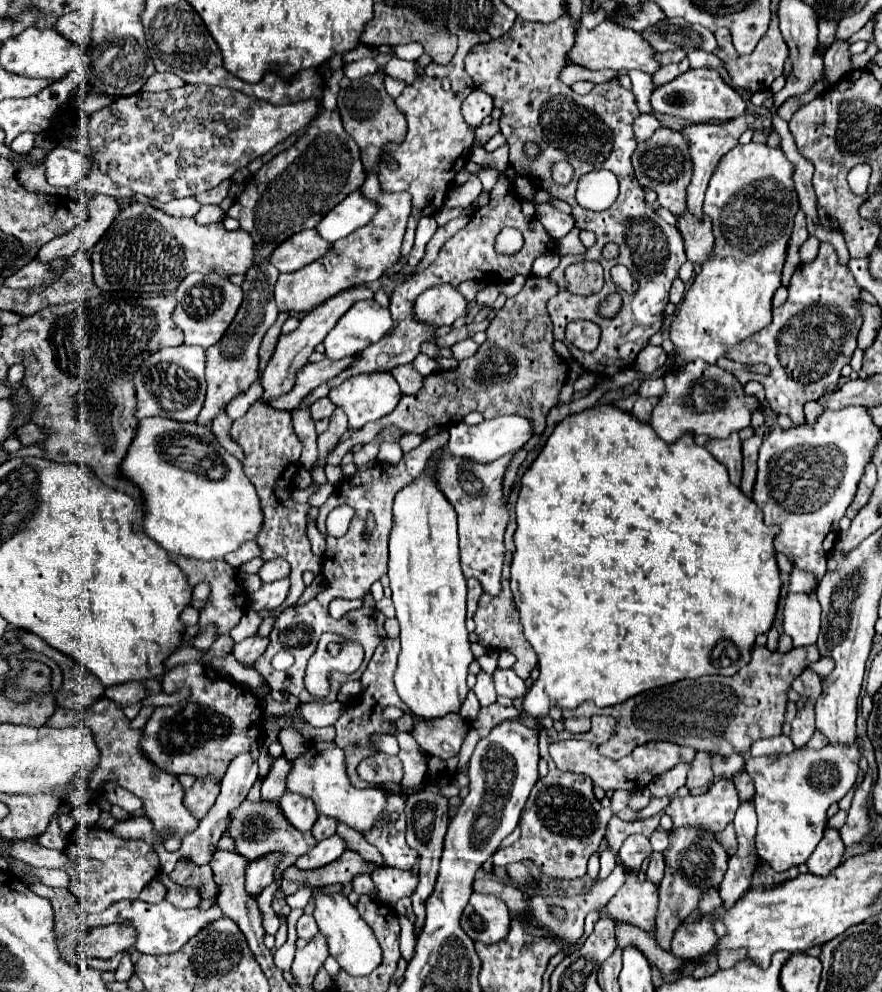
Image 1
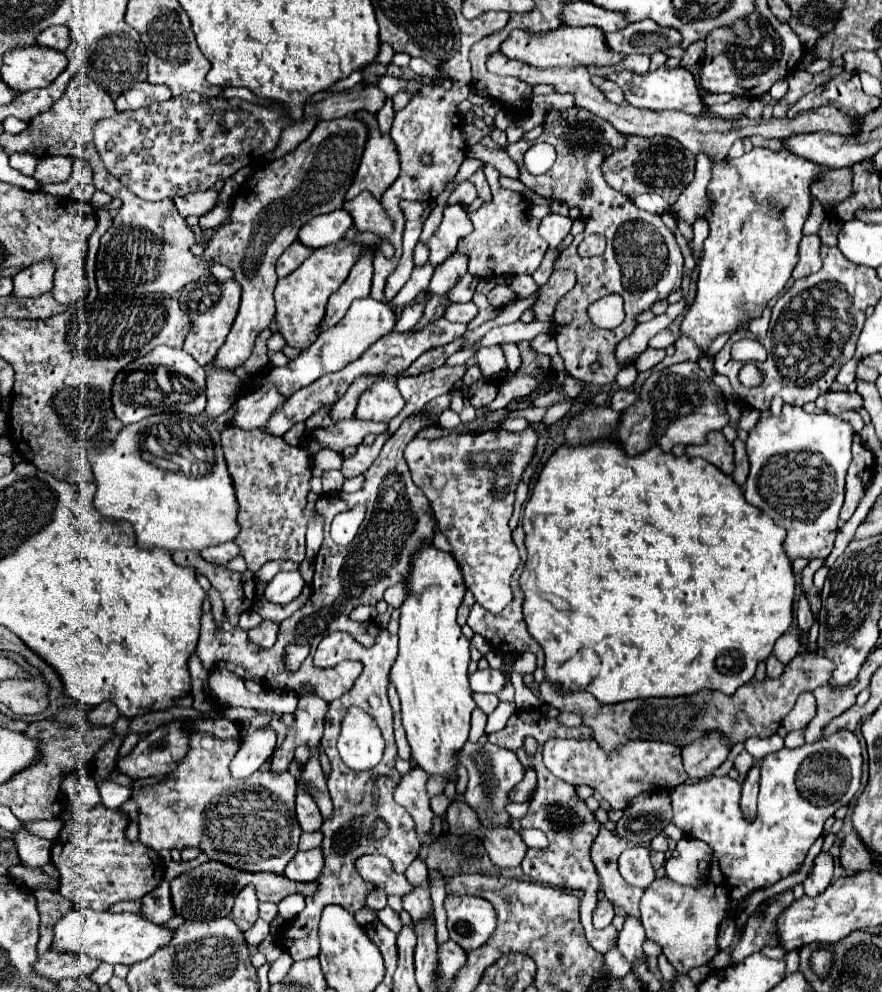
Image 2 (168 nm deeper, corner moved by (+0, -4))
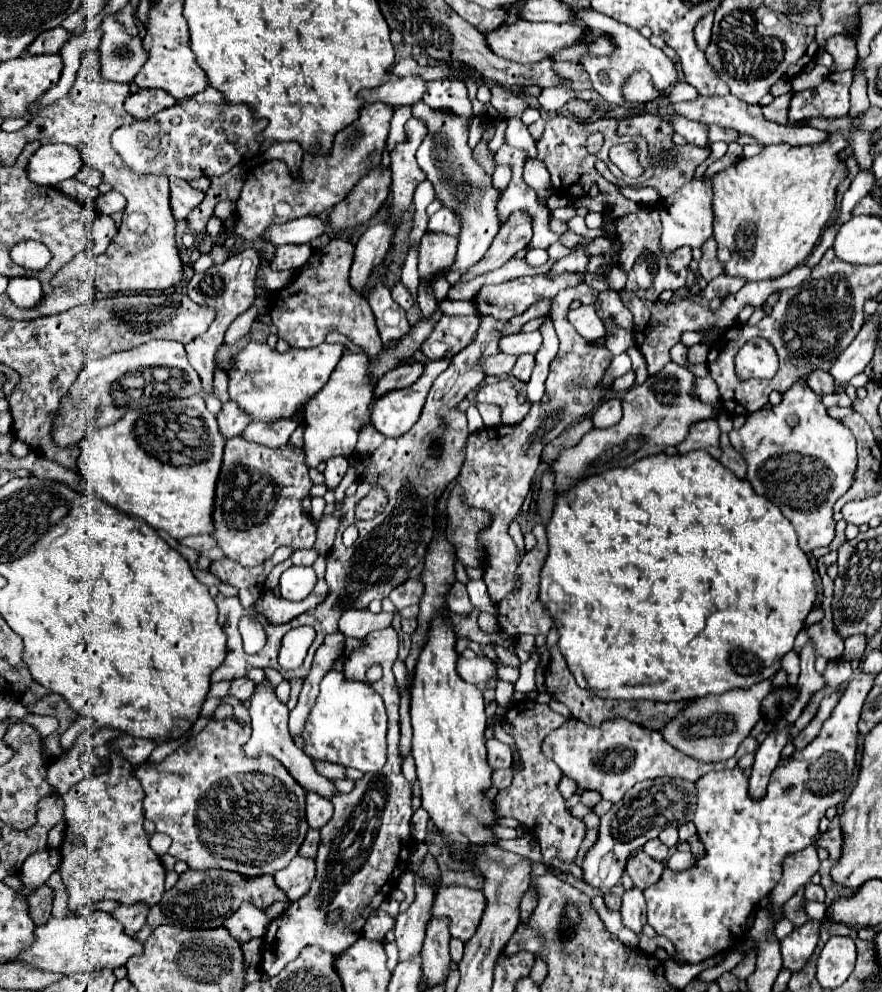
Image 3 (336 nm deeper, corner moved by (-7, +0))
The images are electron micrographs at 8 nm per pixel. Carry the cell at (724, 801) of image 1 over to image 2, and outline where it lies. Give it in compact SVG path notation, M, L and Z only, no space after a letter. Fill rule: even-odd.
M839 730L823 740L825 742L821 742L821 746L815 742L795 750L783 748L765 756L757 818L753 822L743 818L739 808L741 784L729 776L685 782L671 792L675 810L673 824L689 838L697 838L711 848L711 872L703 886L691 888L667 878L657 878L639 902L647 938L655 940L663 948L669 964L679 974L687 974L691 968L713 960L717 954L717 932L721 920L735 918L739 904L753 890L769 888L777 880L793 874L803 864L811 844L821 836L823 822L833 816L837 808L847 806L857 794L863 762L857 736L849 730ZM837 740L841 744L839 752L827 746L837 744Z

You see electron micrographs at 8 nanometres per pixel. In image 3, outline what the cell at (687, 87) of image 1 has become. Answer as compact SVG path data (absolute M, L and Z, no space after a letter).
M574 10L574 16L576 20L584 22L588 28L590 28L590 34L586 36L584 42L590 42L592 40L592 34L594 36L600 36L600 34L608 34L614 44L616 44L616 50L612 56L606 56L606 58L596 58L596 56L586 56L582 58L582 66L586 68L586 72L590 74L590 80L594 84L594 90L600 92L604 96L604 100L608 100L610 104L618 104L622 106L622 82L626 82L626 78L632 74L632 72L638 72L638 70L646 70L650 76L652 76L652 82L654 86L658 88L658 92L668 92L674 84L680 82L680 72L676 68L676 64L656 46L650 44L648 38L644 38L638 30L634 28L628 28L628 26L622 26L618 22L614 22L612 18L606 18L604 14L598 14L594 10Z

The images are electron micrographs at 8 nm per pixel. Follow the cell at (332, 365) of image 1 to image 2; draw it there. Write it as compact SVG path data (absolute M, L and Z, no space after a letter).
M263 386L257 392L249 392L243 394L235 400L235 414L229 420L229 426L235 428L261 428L263 422L267 422L271 410L275 410L275 406L279 406L279 402L283 402L285 398L279 398L279 394L275 394L275 386Z

